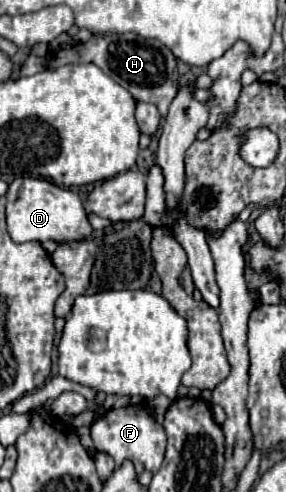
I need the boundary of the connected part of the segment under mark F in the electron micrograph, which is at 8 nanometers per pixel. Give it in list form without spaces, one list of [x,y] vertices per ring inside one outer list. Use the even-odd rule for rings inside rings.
[[[130,404],[126,408],[106,410],[92,424],[90,430],[92,430],[94,448],[108,452],[116,460],[116,466],[120,466],[126,458],[130,458],[134,462],[138,474],[146,468],[152,472],[158,472],[158,468],[164,460],[164,452],[166,452],[166,434],[164,434],[164,428],[150,416],[150,412],[144,404]]]

